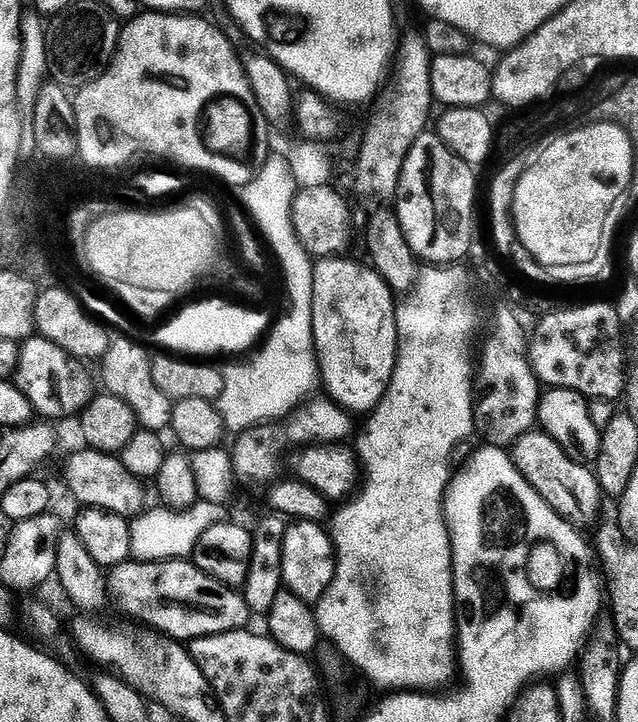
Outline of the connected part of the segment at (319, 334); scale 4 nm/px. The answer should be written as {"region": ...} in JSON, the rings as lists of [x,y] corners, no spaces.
{"region":[[[320,258],[315,261],[312,273],[314,274],[314,294],[312,295],[312,340],[316,344],[316,363],[318,365],[318,376],[328,387],[327,395],[335,400],[341,408],[349,413],[357,414],[356,412],[364,412],[363,414],[371,413],[373,408],[376,408],[382,402],[382,398],[386,394],[386,390],[392,381],[392,375],[396,369],[396,350],[400,346],[398,338],[398,330],[396,329],[396,309],[398,300],[395,300],[393,289],[390,287],[387,280],[380,275],[379,272],[369,268],[362,268],[358,264],[354,264],[350,260],[340,260],[344,258]]]}

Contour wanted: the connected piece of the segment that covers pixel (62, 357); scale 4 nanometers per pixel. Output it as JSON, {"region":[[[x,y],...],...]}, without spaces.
{"region":[[[36,334],[20,344],[20,357],[14,373],[14,383],[16,387],[22,390],[22,394],[26,394],[33,413],[40,415],[41,412],[44,415],[41,417],[64,416],[67,412],[76,411],[76,413],[79,413],[90,399],[88,384],[84,381],[84,372],[79,367],[83,368],[73,357],[69,356],[66,350],[62,350],[57,344],[50,342],[44,336]]]}

